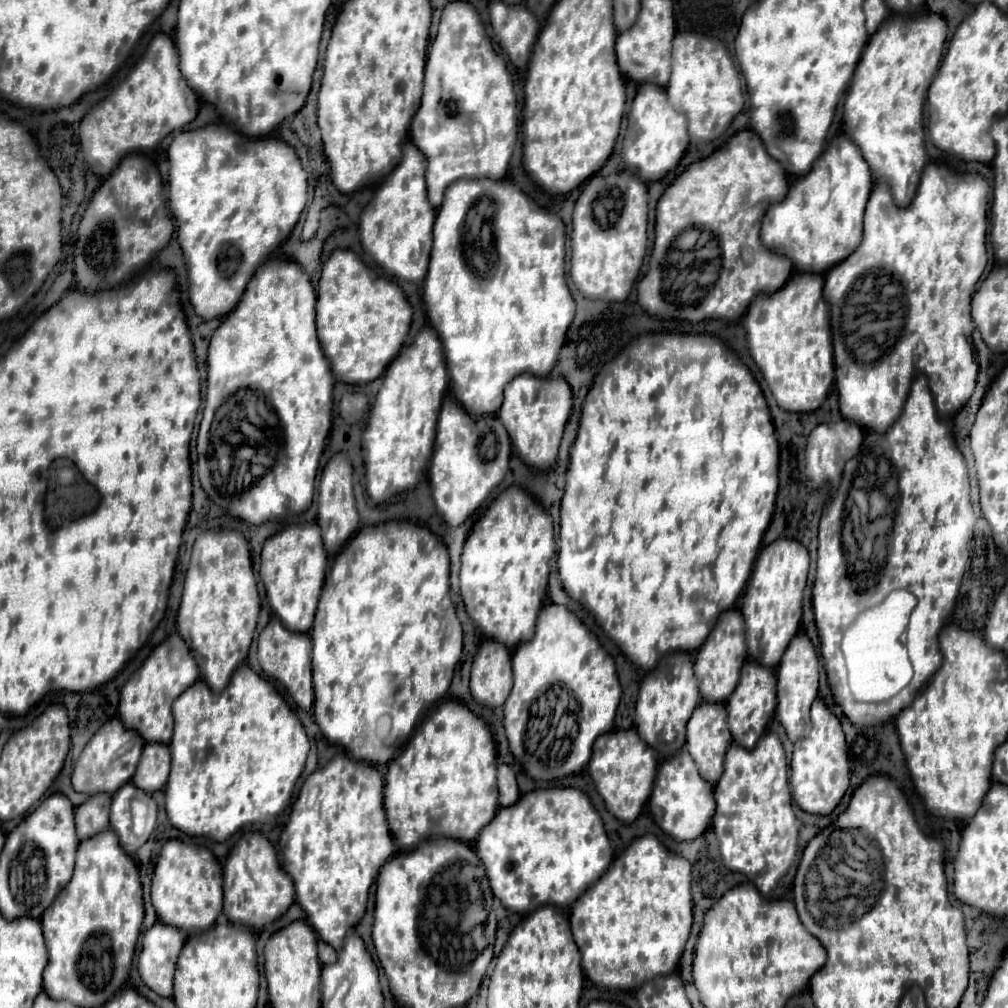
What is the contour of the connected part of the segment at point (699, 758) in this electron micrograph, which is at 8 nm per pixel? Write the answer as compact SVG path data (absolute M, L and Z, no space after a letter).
M702 702L690 722L688 722L688 734L686 734L686 750L692 754L700 776L710 782L712 786L720 780L720 774L724 772L724 756L728 752L728 746L732 744L732 734L728 730L728 722L726 722L726 706L724 704L710 704L710 702Z

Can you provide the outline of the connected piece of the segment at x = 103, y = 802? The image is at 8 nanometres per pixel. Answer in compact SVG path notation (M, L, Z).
M110 794L90 796L80 808L76 808L76 834L78 840L92 838L100 830L108 828L108 810L112 804Z

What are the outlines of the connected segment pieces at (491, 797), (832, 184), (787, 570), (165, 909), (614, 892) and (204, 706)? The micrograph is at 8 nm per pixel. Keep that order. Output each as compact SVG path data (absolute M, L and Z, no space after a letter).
M446 700L434 708L416 728L408 746L388 764L384 808L390 832L396 844L404 850L416 848L424 838L432 840L440 836L460 842L474 842L480 830L496 816L498 810L496 748L488 724L456 700Z
M846 134L836 136L826 148L826 152L816 160L816 166L812 166L812 170L806 176L794 178L790 182L790 190L786 198L770 206L770 210L766 212L762 220L762 232L760 232L760 240L764 248L790 258L796 272L810 272L810 274L828 272L832 266L848 258L848 254L852 254L856 246L862 242L862 220L864 220L864 210L872 186L874 186L872 174L864 158L860 158L858 146Z
M788 538L772 542L756 558L754 572L742 598L742 616L746 622L748 656L754 658L754 662L760 662L760 666L768 666L770 670L774 670L780 664L780 658L790 640L798 634L808 568L808 550L800 542Z
M170 840L164 844L154 876L152 906L160 922L176 926L186 934L202 934L216 924L222 912L222 866L206 848Z
M644 836L624 850L608 872L590 886L572 906L570 928L582 954L582 970L594 986L634 990L654 976L672 974L682 958L692 928L692 896L688 860L668 852L658 838Z
M246 664L234 672L226 690L216 696L208 694L206 682L198 680L172 704L174 736L170 740L172 770L166 784L166 812L170 824L186 836L206 836L214 842L226 842L234 832L252 824L266 824L270 818L286 812L304 770L310 742L288 702Z

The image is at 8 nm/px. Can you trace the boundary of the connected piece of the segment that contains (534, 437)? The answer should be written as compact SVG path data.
M532 374L516 376L504 390L504 404L498 412L500 422L512 438L514 454L534 470L548 470L556 458L566 420L572 412L572 390L560 378L536 378Z

